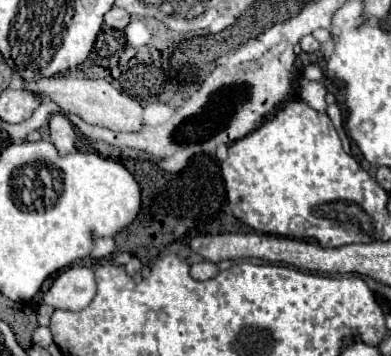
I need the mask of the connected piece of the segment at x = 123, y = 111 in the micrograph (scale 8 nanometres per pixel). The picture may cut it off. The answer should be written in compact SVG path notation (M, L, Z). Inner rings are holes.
M56 75L52 79L20 79L22 87L34 95L40 95L42 99L54 101L62 113L72 113L84 119L90 125L100 125L112 131L138 131L142 127L142 107L126 93L114 89L112 83L104 79L78 79L78 77L66 77Z

